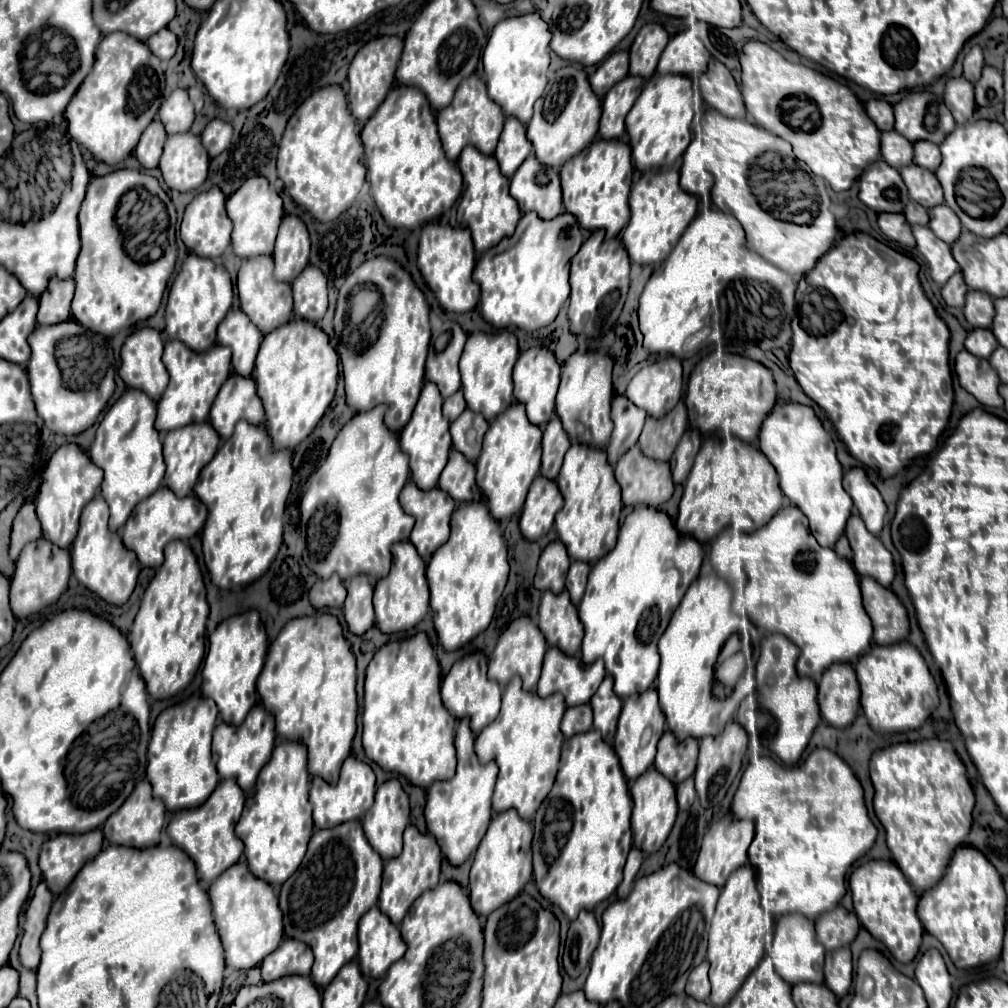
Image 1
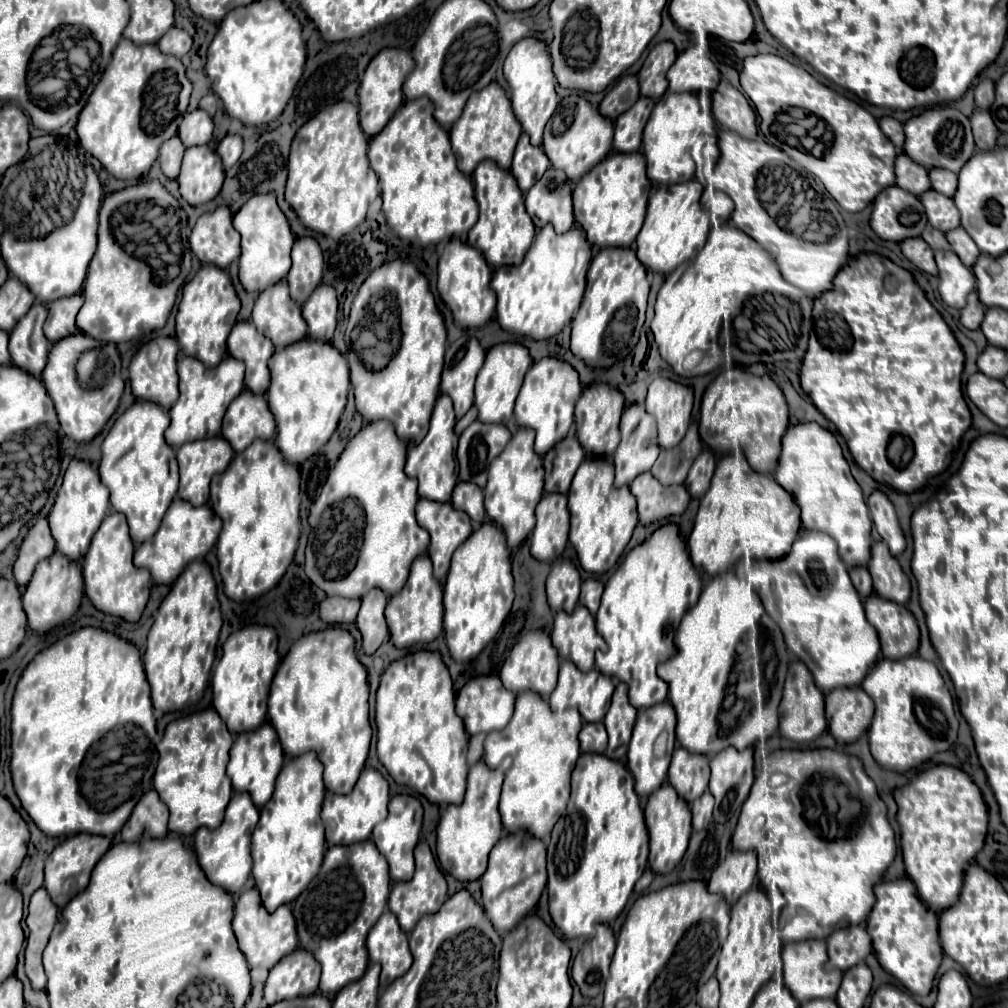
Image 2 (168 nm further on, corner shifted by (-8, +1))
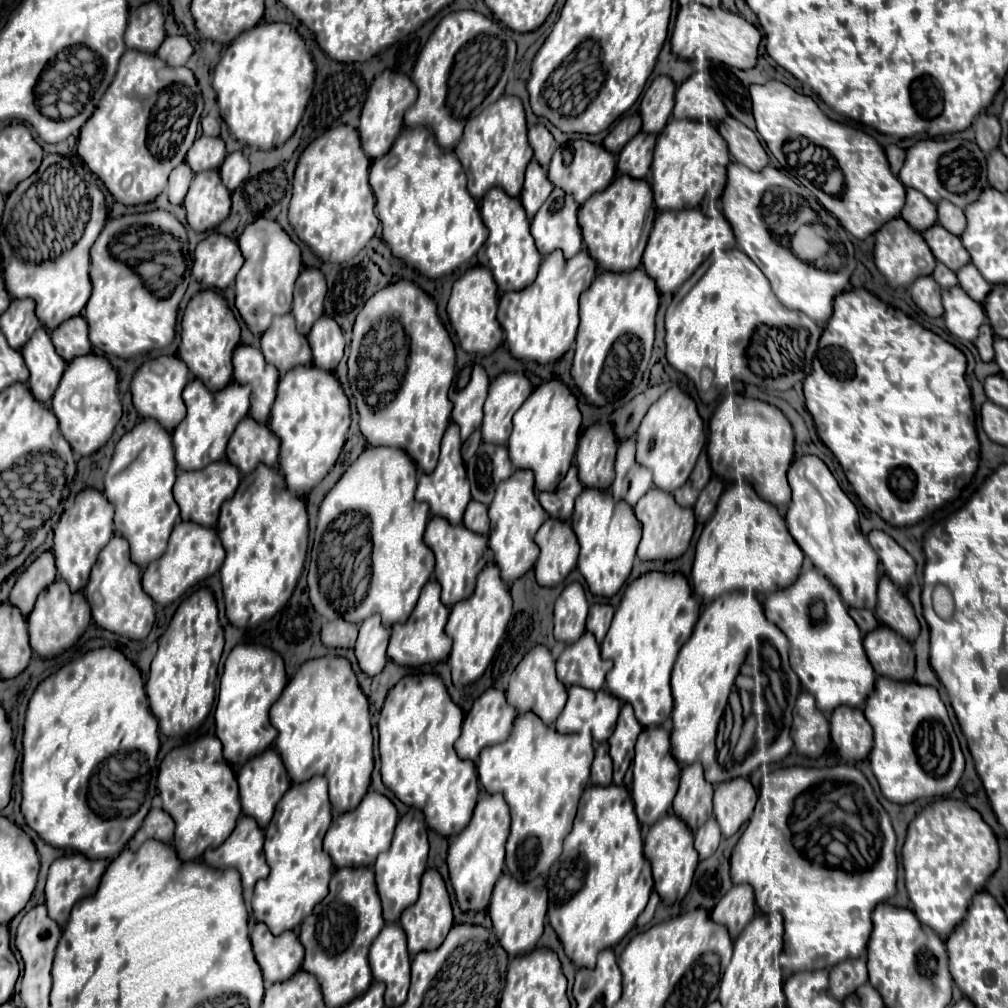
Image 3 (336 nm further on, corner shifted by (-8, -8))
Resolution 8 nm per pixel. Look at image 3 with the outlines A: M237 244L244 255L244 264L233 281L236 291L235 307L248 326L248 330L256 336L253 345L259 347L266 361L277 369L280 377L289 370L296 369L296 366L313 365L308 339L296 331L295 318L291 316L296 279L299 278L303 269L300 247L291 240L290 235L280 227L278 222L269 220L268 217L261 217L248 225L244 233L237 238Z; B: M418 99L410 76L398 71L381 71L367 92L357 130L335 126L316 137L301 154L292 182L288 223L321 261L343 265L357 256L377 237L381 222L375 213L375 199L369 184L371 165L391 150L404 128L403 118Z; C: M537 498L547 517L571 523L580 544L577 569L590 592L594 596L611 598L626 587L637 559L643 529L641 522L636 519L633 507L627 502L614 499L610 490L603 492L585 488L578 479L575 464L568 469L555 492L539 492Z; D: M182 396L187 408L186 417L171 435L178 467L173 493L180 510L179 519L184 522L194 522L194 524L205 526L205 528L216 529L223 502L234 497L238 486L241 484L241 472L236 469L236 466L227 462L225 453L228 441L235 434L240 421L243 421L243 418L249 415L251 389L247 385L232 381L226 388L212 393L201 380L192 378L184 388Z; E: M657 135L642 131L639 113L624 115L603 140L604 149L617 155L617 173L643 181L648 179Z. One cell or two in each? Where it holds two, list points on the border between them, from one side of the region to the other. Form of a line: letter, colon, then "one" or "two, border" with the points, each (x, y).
A: two, border (290, 314), (277, 316), (257, 340), (258, 345)
B: two, border (357, 130), (360, 145), (372, 161)
C: two, border (584, 486), (574, 502), (570, 521)
D: two, border (224, 459), (214, 461), (202, 469), (187, 472), (184, 470), (178, 471)
E: two, border (641, 131), (619, 152), (619, 155)

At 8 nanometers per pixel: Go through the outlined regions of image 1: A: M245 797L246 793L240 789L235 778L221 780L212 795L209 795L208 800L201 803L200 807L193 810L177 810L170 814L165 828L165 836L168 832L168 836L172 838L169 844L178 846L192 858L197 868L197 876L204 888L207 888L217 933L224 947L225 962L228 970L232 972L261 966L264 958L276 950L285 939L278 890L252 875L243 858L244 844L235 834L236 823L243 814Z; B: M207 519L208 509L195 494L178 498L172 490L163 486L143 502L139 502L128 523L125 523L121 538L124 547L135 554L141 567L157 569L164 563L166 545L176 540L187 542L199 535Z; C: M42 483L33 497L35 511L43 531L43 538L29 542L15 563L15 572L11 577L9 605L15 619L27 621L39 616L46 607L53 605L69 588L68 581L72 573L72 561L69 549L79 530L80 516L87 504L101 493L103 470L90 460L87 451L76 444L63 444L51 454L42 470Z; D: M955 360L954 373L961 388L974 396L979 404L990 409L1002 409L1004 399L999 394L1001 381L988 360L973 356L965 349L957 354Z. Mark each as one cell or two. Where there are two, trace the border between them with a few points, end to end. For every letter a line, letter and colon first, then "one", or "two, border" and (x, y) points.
A: two, border (242, 858), (228, 867), (207, 888)
B: one
C: two, border (43, 537), (56, 544), (68, 550)
D: one

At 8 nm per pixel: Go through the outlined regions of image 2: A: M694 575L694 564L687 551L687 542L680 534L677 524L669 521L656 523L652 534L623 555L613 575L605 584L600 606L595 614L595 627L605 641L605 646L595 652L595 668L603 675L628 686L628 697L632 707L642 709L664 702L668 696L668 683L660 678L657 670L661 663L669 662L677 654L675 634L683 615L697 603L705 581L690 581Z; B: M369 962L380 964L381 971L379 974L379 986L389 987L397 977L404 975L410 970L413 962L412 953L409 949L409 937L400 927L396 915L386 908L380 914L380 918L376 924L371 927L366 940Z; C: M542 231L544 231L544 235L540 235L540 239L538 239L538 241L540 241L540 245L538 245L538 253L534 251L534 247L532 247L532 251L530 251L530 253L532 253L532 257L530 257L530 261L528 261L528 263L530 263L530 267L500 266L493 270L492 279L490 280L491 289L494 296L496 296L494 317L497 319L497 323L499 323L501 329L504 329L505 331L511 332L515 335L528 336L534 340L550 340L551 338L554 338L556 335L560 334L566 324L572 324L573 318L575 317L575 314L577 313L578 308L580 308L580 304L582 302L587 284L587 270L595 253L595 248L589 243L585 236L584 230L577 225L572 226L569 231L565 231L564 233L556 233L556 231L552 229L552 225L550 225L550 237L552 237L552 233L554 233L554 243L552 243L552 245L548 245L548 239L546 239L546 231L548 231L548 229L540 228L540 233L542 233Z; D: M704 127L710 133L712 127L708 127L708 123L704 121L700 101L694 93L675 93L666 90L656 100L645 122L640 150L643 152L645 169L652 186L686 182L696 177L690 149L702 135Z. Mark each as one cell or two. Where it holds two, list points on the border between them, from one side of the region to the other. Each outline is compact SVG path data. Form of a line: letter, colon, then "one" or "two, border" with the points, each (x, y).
A: one
B: one
C: one
D: one

